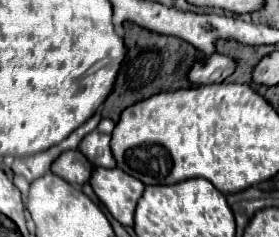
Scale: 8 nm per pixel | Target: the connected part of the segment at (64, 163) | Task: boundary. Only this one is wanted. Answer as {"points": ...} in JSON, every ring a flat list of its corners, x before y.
{"points":[[66,151,50,165,50,171,66,179,70,185,84,185,92,175,92,165,80,151]]}

